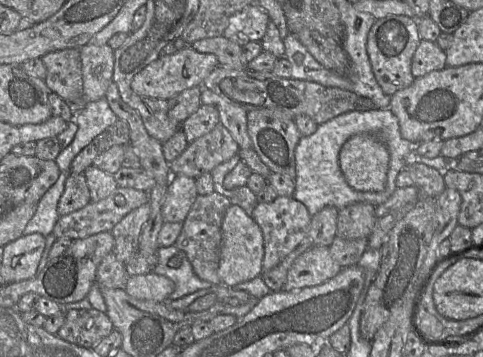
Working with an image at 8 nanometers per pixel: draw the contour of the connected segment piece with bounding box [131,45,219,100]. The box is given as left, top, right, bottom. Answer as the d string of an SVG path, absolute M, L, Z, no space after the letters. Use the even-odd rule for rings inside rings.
M187 45L174 54L159 56L148 64L133 77L131 88L140 96L169 100L186 89L202 86L204 79L218 65L218 59L214 54L200 53Z

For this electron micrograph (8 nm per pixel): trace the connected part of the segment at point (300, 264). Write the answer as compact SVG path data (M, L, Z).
M313 246L300 255L287 274L283 291L297 291L318 286L336 276L342 267L330 254L329 247Z

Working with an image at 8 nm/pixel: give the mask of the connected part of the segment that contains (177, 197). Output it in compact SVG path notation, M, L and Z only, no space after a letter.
M180 175L173 176L162 207L164 223L183 223L197 196L194 178Z

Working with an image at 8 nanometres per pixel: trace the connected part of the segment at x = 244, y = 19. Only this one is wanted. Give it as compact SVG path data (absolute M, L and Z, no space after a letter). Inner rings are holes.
M253 2L229 18L223 36L240 46L251 41L260 42L269 21L268 14L257 2Z

